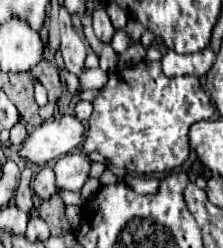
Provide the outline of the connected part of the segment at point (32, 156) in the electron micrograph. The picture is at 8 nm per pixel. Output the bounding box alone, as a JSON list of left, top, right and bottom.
[19,116,83,164]

